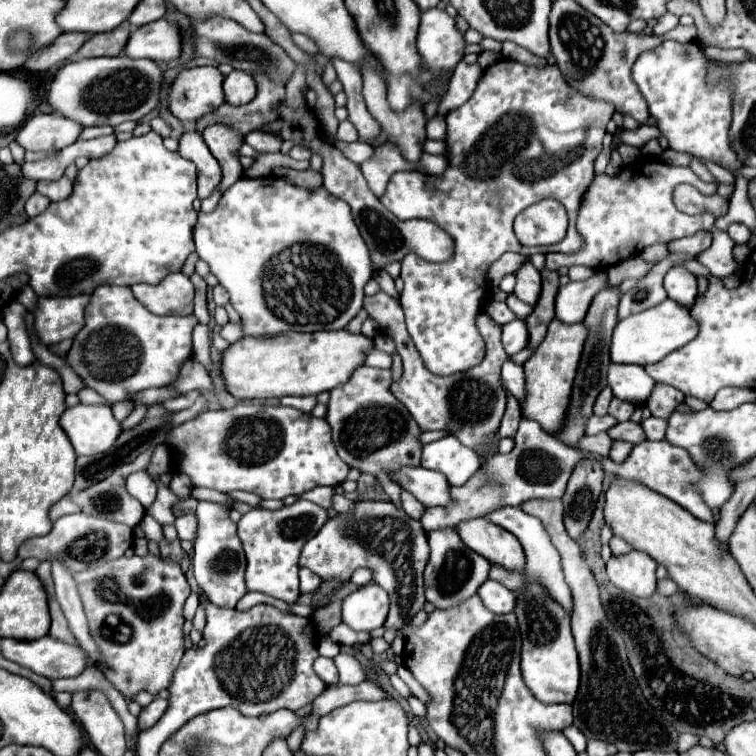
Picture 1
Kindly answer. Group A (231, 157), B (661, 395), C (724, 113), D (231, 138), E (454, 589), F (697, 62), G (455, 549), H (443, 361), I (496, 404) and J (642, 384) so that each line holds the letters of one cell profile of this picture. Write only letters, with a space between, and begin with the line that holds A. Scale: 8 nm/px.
A D
B
C F
E G
H
I
J

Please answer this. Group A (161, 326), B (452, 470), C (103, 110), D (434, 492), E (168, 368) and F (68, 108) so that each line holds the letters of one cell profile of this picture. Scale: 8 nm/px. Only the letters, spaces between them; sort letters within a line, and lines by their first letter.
A E
B
C F
D

